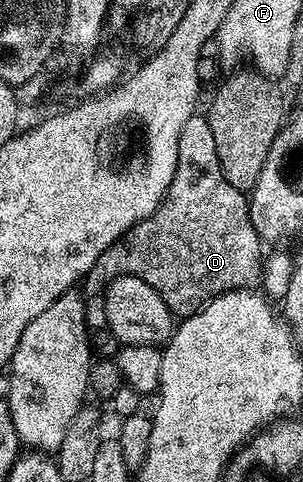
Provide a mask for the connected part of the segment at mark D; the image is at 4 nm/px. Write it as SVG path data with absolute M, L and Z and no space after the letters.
M192 114L178 135L178 167L162 203L146 219L124 232L109 249L102 251L102 255L98 255L98 263L94 263L89 271L92 281L82 281L83 296L90 293L103 294L107 286L120 276L134 276L149 284L165 301L169 311L183 319L191 313L197 313L203 305L224 293L248 291L259 286L262 242L254 231L248 202L249 198L230 187L230 183L226 183L226 175L222 175L222 163L218 163L218 147L214 147L214 133L207 116Z

